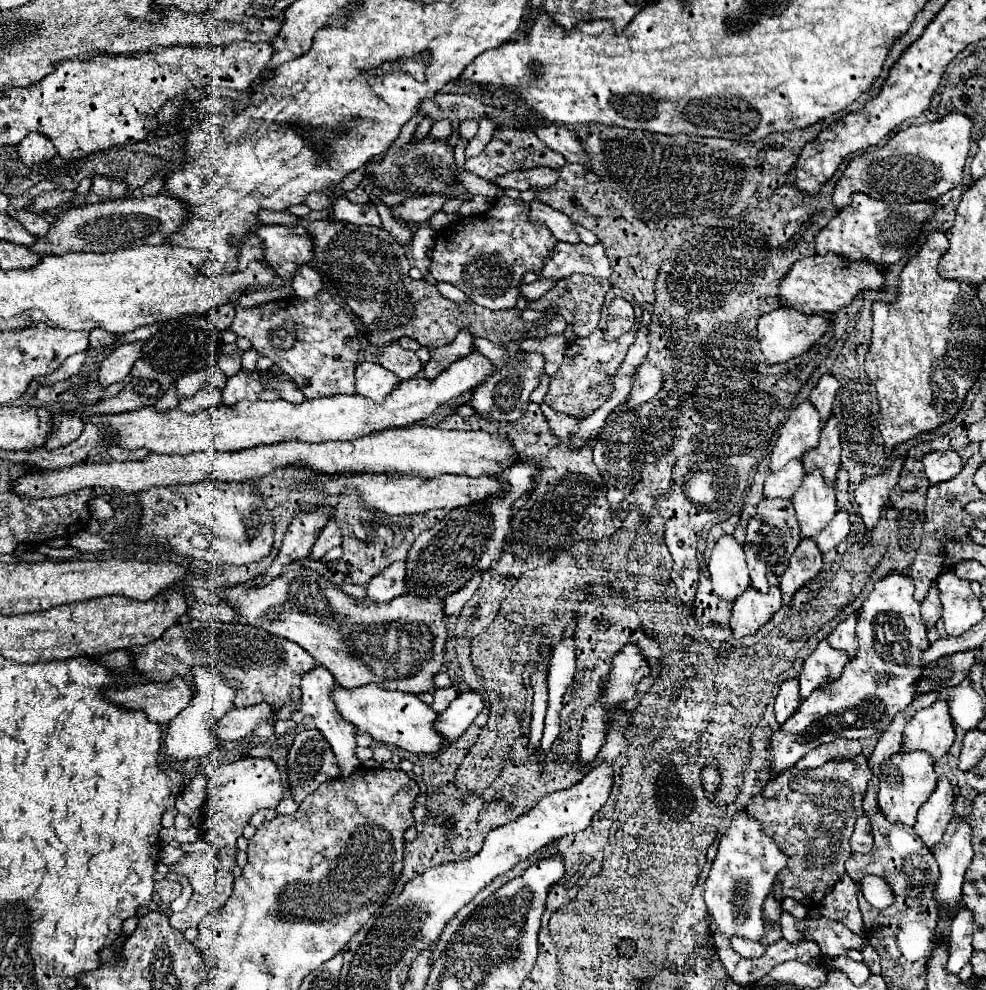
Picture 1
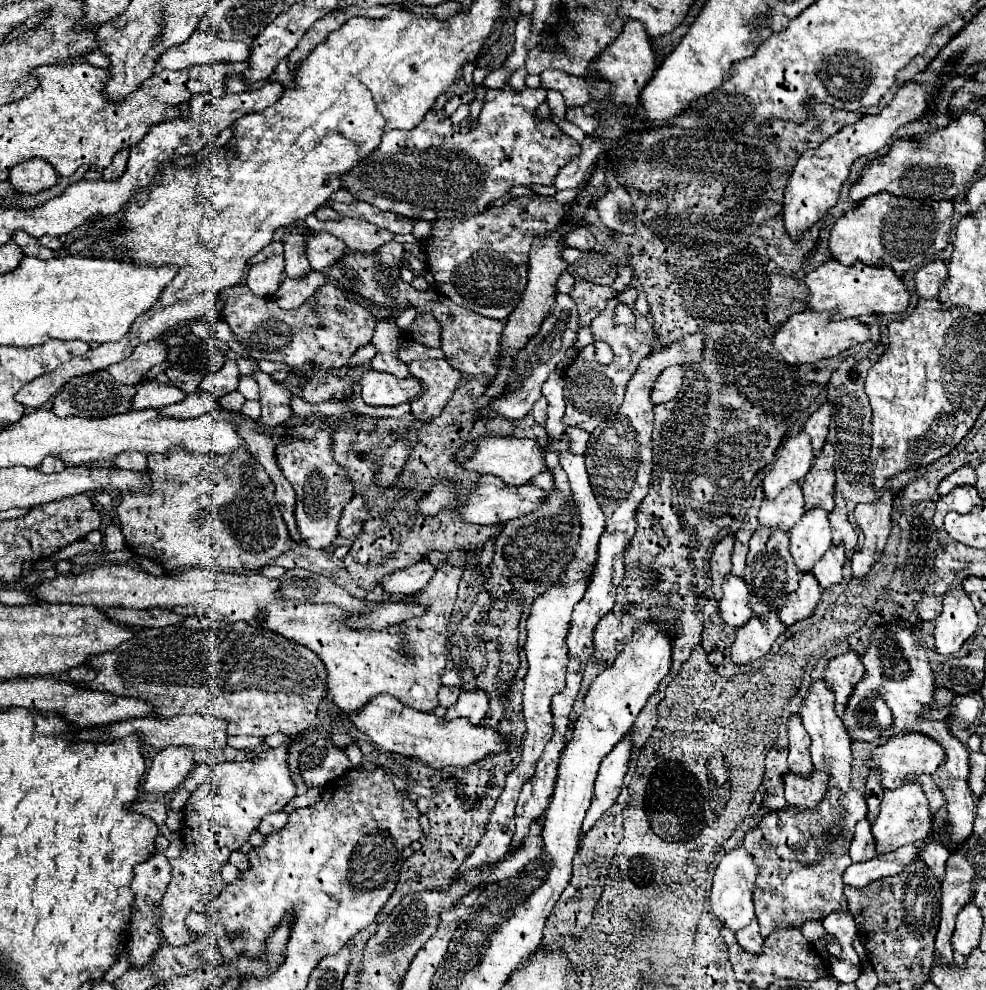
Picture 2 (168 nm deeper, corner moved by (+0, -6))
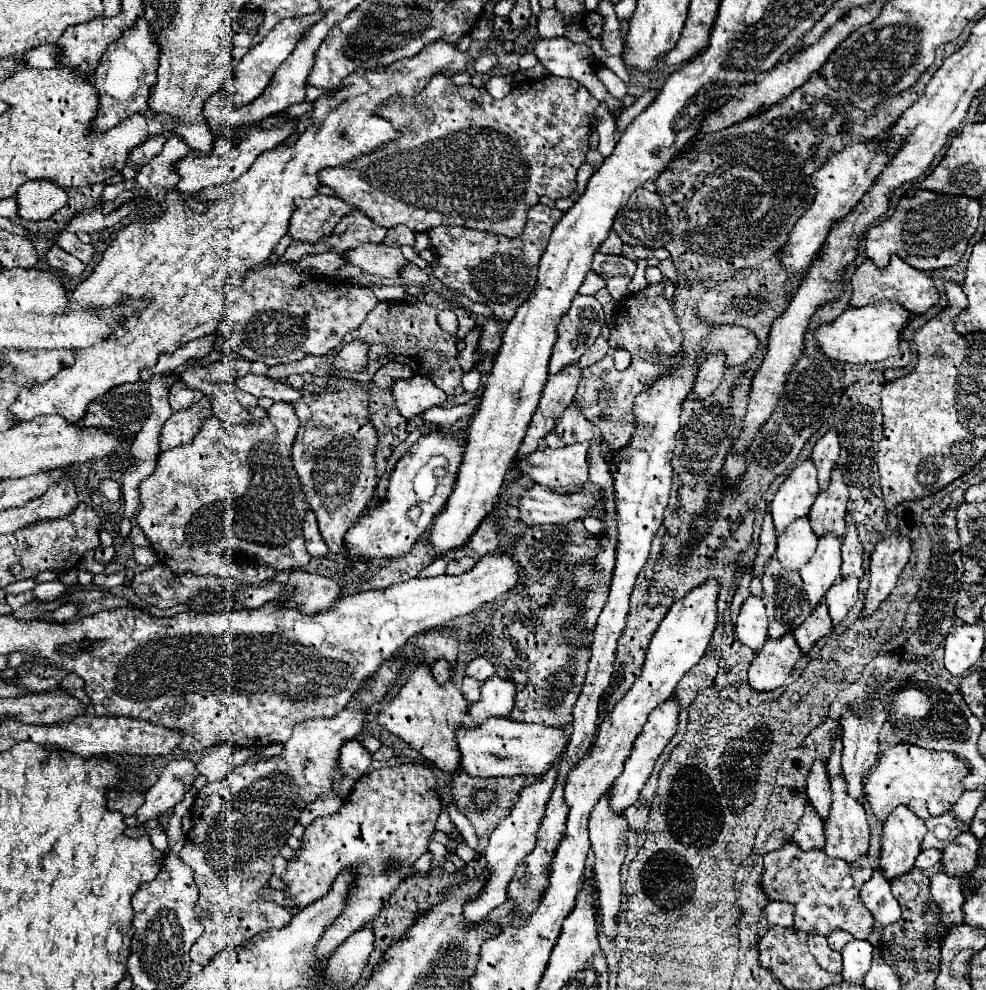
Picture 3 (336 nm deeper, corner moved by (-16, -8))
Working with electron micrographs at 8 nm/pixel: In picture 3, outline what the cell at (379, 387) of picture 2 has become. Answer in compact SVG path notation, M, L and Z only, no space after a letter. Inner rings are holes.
M428 376L396 380L390 390L396 400L396 408L404 418L422 414L424 410L440 406L446 400L446 392L440 390Z

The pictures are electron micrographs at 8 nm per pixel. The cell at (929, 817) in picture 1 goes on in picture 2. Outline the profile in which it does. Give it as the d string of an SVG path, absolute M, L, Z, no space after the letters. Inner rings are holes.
M932 838L924 846L924 850L920 852L920 860L924 864L928 864L928 868L934 872L934 876L936 876L938 882L944 880L944 866L946 866L948 856L950 856L950 852L942 846L942 840L938 840L938 838Z

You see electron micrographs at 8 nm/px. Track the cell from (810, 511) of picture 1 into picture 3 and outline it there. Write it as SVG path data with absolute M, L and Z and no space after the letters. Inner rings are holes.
M828 532L820 536L814 556L804 564L804 570L800 570L804 590L808 592L810 608L822 602L828 588L840 576L840 564L842 564L840 548L842 548L842 540L836 538L836 534Z

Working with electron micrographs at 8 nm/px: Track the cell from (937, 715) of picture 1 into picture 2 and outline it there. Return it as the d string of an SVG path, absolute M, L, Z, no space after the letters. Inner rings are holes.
M908 734L908 736L888 738L886 744L876 746L872 750L870 760L868 760L868 768L880 772L880 780L882 780L884 790L896 790L896 788L904 786L906 782L918 782L922 786L926 798L928 798L930 814L932 814L932 820L934 820L934 816L938 814L938 810L944 804L944 794L934 784L932 774L942 764L942 760L944 760L944 752L934 740L928 740L928 736L920 736L920 734Z

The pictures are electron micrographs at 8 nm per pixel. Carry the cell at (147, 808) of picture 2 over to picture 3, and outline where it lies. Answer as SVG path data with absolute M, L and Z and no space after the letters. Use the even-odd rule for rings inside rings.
M108 792L108 808L118 810L124 816L136 816L136 810L144 804L144 796L138 792Z

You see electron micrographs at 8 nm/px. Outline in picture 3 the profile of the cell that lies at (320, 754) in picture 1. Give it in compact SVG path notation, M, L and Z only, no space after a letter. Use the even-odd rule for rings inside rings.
M348 740L340 748L338 768L340 768L342 776L348 776L352 780L358 780L358 778L366 774L366 770L368 770L371 762L372 758L370 753L358 740Z

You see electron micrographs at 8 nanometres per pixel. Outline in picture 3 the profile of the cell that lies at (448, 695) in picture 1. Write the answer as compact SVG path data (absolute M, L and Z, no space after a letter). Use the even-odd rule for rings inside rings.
M464 676L464 680L462 680L462 694L468 700L468 704L474 704L474 702L480 700L480 686L482 684L478 680L474 680L470 676Z

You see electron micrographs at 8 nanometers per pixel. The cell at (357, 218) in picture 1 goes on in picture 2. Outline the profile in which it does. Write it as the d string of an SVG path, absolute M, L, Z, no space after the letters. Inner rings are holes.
M312 214L306 218L306 226L314 232L328 232L328 234L340 236L348 244L350 250L364 252L364 254L368 254L368 252L372 254L382 244L392 240L392 232L382 230L362 218L342 216L340 220L336 220L336 224L320 224L320 220L316 220L316 216Z

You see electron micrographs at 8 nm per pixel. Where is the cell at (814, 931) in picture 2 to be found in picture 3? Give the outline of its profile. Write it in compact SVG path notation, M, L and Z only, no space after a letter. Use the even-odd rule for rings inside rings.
M836 930L836 932L832 932L832 934L828 936L828 944L830 944L832 950L836 950L836 952L840 952L850 940L852 940L852 934L848 934L848 932L844 932L844 930Z

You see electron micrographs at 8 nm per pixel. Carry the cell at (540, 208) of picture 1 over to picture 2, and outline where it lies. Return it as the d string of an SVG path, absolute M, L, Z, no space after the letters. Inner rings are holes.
M578 226L578 228L574 228L568 236L566 236L566 244L570 246L570 248L578 248L578 250L594 250L594 246L596 246L596 238L594 238L594 234L586 228L586 226Z

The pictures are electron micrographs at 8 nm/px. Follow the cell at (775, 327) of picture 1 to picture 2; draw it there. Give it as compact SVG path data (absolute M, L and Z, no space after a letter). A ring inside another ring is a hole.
M806 310L806 312L790 316L790 320L786 324L782 324L780 330L776 332L776 336L772 338L774 348L790 364L810 364L810 362L818 362L824 358L832 358L832 356L838 356L840 352L844 352L856 344L864 344L868 340L870 340L870 330L858 318L834 320L832 312L814 312L814 310Z

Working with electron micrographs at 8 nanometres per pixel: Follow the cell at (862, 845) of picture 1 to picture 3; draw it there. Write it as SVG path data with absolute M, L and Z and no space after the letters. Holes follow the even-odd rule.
M880 866L874 870L872 878L862 886L860 892L862 892L860 894L862 902L874 914L874 920L876 920L874 932L870 934L868 942L872 942L872 946L878 946L884 926L888 926L900 918L900 906L898 906L896 898L892 896L890 882L884 878L884 870L880 870Z

